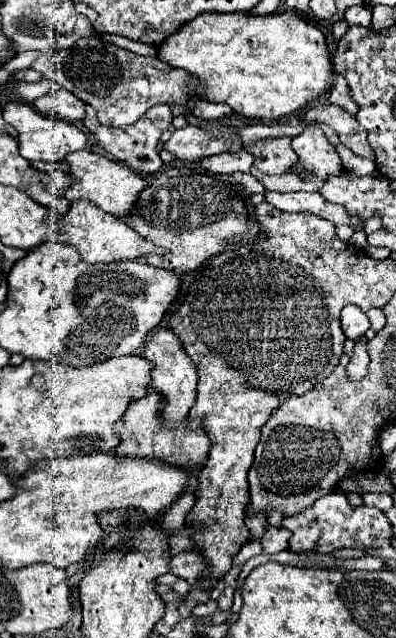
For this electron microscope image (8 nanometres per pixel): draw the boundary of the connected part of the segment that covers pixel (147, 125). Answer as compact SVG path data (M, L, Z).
M86 105L86 117L84 117L84 127L86 131L94 137L96 145L108 153L112 159L128 165L132 171L140 173L140 175L152 175L152 173L158 173L160 167L162 167L162 159L156 151L156 145L158 145L158 139L162 135L164 129L168 129L172 125L172 109L170 107L152 107L150 113L146 113L144 117L140 117L134 125L130 127L124 127L124 129L116 129L116 127L104 127L94 109L90 105Z

